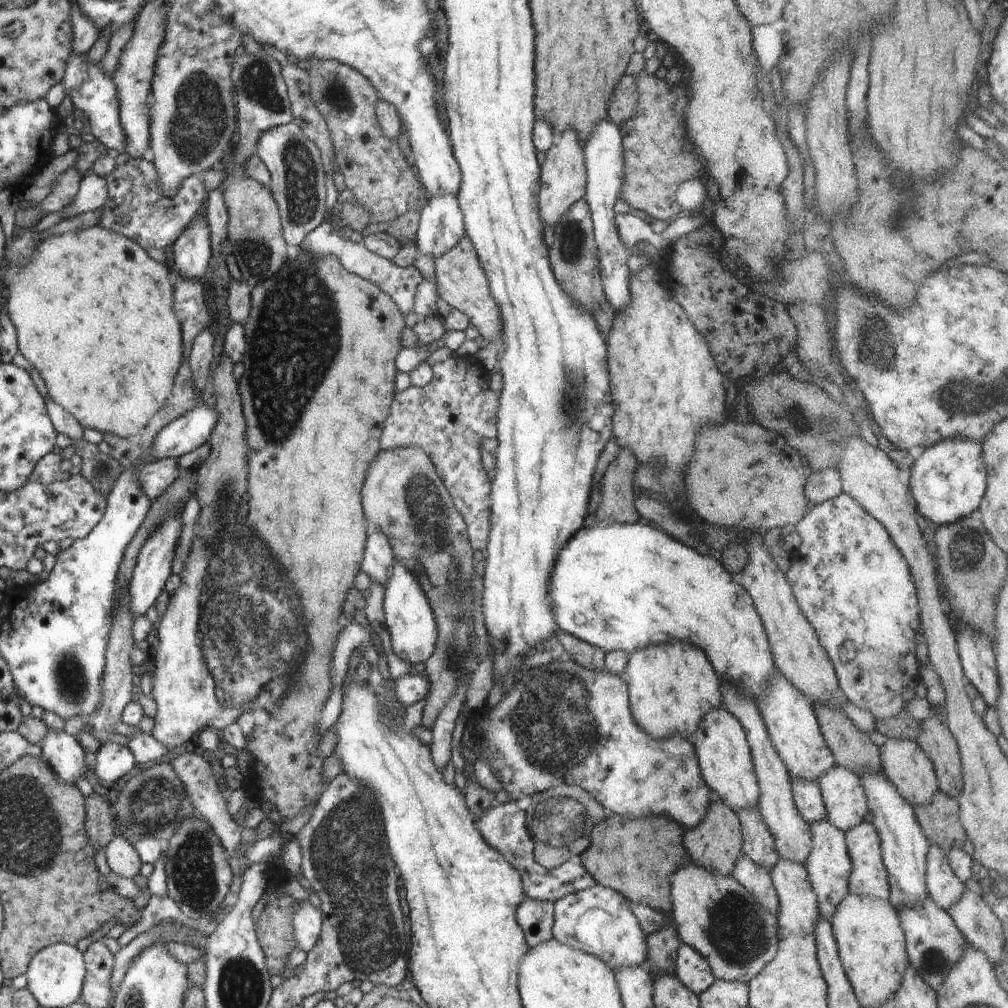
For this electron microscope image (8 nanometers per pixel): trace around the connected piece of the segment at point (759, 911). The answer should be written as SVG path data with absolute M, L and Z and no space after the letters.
M688 864L672 874L671 899L669 917L681 942L706 959L715 979L747 984L776 956L780 939L777 916L756 904L734 877L717 876L707 868Z

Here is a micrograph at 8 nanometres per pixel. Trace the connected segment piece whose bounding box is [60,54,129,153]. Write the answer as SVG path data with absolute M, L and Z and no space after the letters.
M80 54L70 60L66 71L66 80L61 80L66 94L70 96L73 106L76 106L90 123L91 133L96 140L106 146L123 153L129 147L129 137L126 136L125 129L122 128L120 116L120 97L117 95L117 85L110 76L106 76L99 68L101 64L90 64L86 60L86 55Z

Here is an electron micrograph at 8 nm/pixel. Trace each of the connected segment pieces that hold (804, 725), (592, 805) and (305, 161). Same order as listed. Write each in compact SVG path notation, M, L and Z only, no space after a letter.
M778 669L774 672L770 684L766 684L758 708L770 742L786 765L791 778L817 782L820 776L835 767L834 755L824 740L811 701L790 684Z
M563 784L548 791L530 795L526 808L526 824L533 840L533 853L538 864L552 870L564 862L577 859L591 845L591 830L600 824L598 812L602 806L579 786Z
M290 122L264 132L258 138L257 154L270 172L270 194L278 206L286 244L300 246L302 240L324 221L325 175L320 150L310 142L297 124Z

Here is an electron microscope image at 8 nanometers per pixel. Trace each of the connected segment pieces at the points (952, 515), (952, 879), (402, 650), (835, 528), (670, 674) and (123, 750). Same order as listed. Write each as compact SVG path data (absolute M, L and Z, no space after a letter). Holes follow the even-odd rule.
M942 440L933 444L913 461L909 484L916 512L930 520L932 527L954 524L957 520L976 514L987 488L981 442Z
M930 843L926 861L926 888L938 908L948 912L964 894L965 884L950 870L946 862L947 850Z
M394 561L392 564L390 578L388 578L388 584L384 590L383 608L384 624L390 632L394 654L412 665L426 662L435 649L438 638L437 622L422 586L418 584L418 580L408 572L408 568L402 562Z
M841 492L832 500L811 506L795 527L802 542L798 560L794 560L786 572L786 580L794 592L794 600L832 661L845 698L856 708L867 710L875 719L886 720L904 714L906 706L916 696L915 689L920 681L915 650L916 634L921 629L916 585L906 559L886 528L849 493ZM848 642L854 644L854 656L850 656ZM862 684L866 684L870 692L856 692L856 688L862 690Z
M670 640L660 644L650 644L638 648L628 659L626 670L621 679L626 682L629 692L629 703L634 720L650 736L660 739L680 736L691 738L696 732L705 714L722 708L721 681L717 672L701 648L679 640Z
M117 743L102 744L96 753L94 773L100 782L123 782L129 775L138 769L134 755L126 745Z

